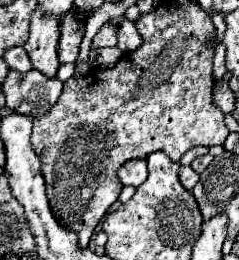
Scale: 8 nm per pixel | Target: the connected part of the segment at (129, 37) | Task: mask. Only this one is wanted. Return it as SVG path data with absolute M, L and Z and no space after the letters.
M113 17L113 19L109 19L109 23L115 23L117 29L119 29L117 31L117 39L119 39L117 47L123 53L131 53L131 51L135 51L143 43L143 39L141 39L135 23L127 21L127 17Z

